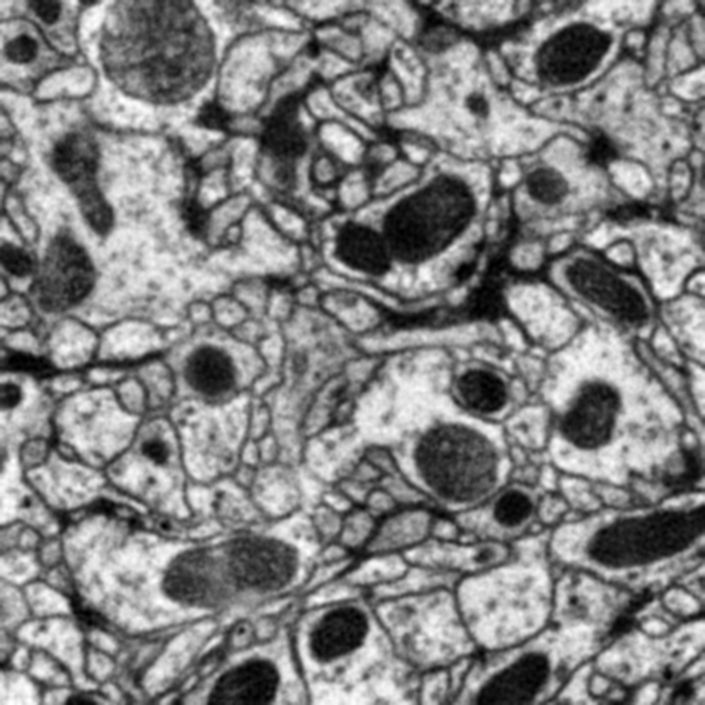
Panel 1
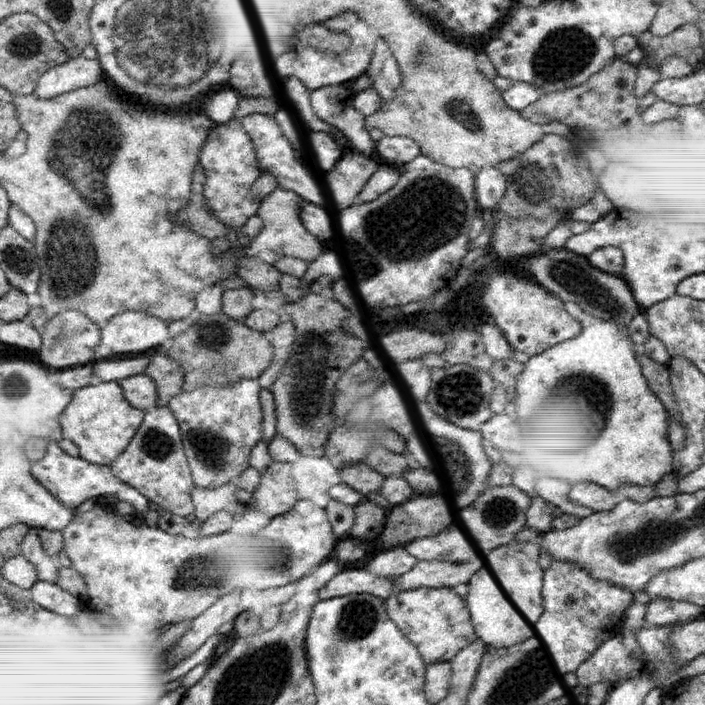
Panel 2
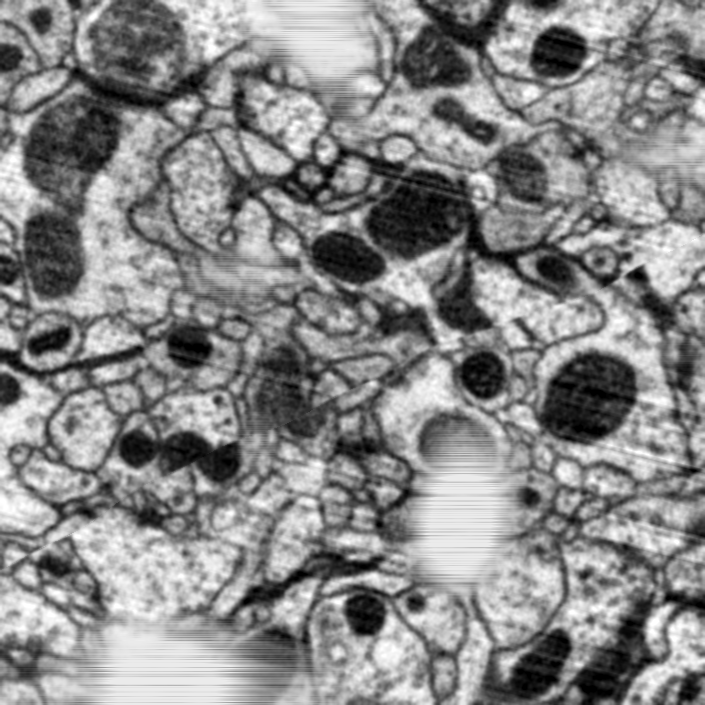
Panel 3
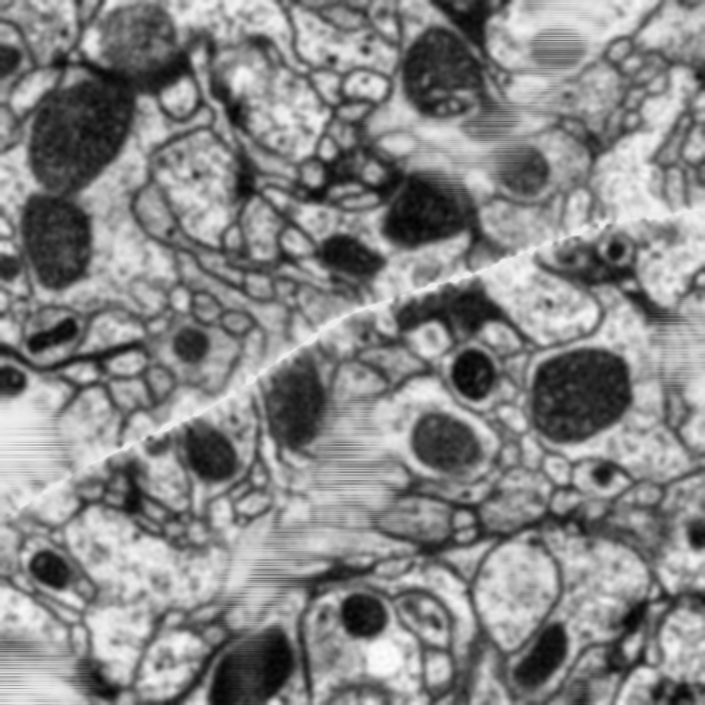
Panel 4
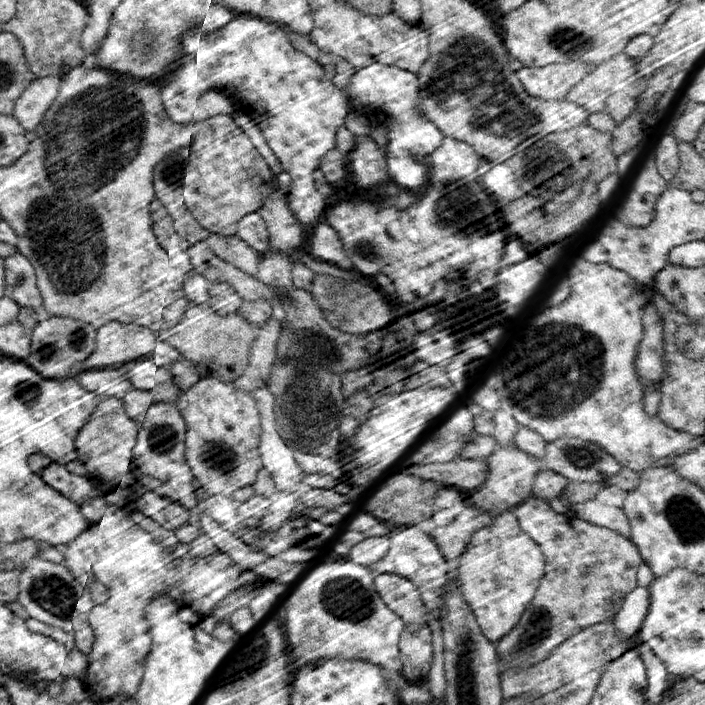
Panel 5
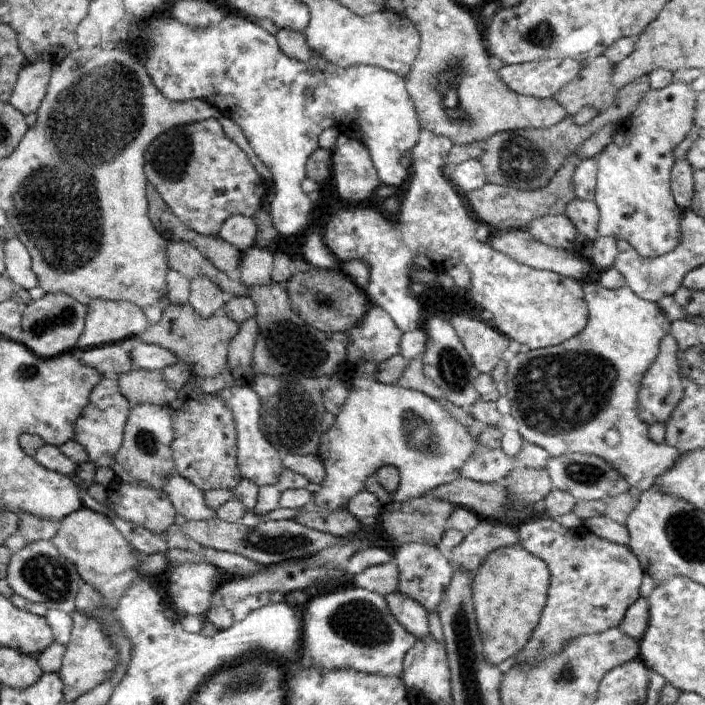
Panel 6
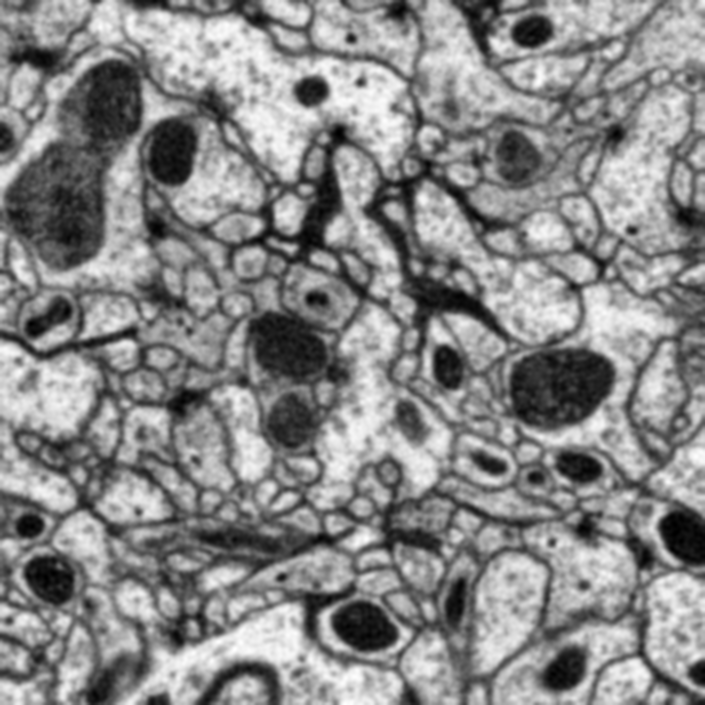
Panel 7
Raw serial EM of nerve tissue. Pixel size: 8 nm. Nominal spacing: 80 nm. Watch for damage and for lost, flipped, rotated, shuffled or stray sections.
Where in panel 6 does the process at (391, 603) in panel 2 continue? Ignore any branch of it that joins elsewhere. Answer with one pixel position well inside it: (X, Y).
(410, 614)

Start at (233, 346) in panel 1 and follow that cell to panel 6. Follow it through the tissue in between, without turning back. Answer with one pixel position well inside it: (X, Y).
(203, 345)

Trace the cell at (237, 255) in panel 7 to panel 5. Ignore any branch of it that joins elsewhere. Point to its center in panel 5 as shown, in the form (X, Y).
(276, 268)

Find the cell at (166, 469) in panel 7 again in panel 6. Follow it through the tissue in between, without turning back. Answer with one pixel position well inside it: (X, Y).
(189, 502)

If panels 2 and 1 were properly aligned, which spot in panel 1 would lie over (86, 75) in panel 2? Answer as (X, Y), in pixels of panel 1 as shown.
(77, 79)

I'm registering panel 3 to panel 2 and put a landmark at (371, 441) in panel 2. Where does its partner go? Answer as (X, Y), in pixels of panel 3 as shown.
(365, 444)

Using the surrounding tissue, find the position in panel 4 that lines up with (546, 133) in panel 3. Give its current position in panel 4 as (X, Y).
(550, 130)

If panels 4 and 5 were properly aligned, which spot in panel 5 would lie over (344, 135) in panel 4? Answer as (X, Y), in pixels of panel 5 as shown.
(367, 130)

